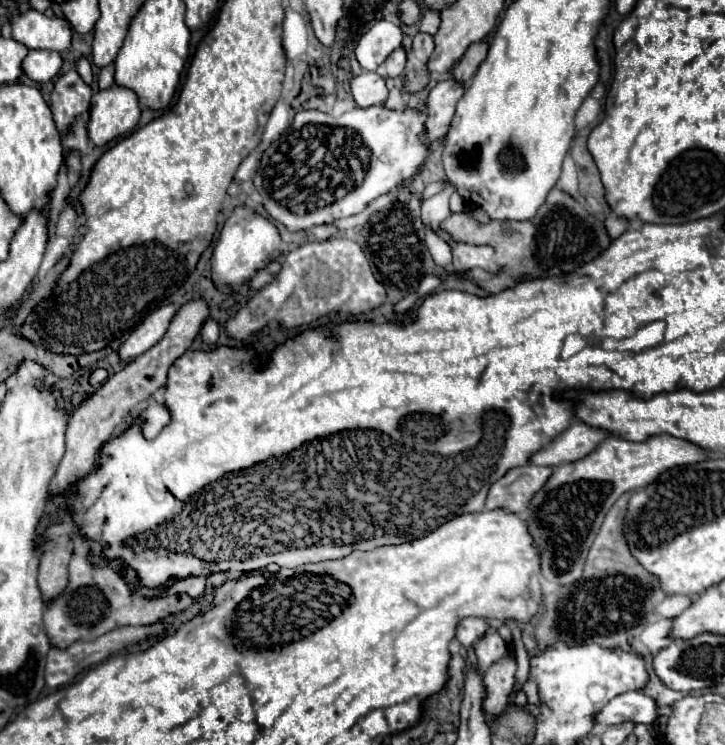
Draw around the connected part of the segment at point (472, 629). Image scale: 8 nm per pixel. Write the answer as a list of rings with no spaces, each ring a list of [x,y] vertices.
[[[465,617],[459,621],[457,625],[457,641],[461,641],[465,647],[473,647],[475,641],[489,629],[489,625],[485,623],[485,619],[479,617]]]

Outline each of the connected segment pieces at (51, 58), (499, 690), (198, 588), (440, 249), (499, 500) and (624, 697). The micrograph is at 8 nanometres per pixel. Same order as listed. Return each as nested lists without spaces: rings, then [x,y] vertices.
[[[29,51],[23,61],[23,71],[29,79],[47,83],[51,81],[63,65],[63,59],[57,51]]]
[[[507,649],[507,655],[491,663],[491,667],[483,673],[483,683],[487,685],[487,717],[499,717],[499,713],[503,713],[503,709],[507,707],[509,695],[515,687],[515,673],[517,661],[513,649]]]
[[[197,575],[185,577],[185,579],[177,581],[177,583],[175,583],[167,593],[163,593],[163,595],[171,595],[171,593],[189,593],[193,599],[197,599],[197,597],[205,591],[207,579],[209,579],[209,577],[197,577]]]
[[[425,233],[425,243],[429,247],[433,261],[439,267],[445,269],[451,265],[451,249],[447,249],[447,245],[443,245],[443,241],[439,241],[439,237],[435,237],[435,233]]]
[[[523,465],[509,469],[499,481],[495,481],[487,493],[485,509],[505,509],[509,513],[521,513],[531,501],[531,493],[543,487],[543,481],[551,475],[551,469],[539,469],[537,465]]]
[[[627,691],[611,699],[601,711],[595,713],[593,719],[601,725],[617,725],[625,721],[651,725],[657,721],[657,705],[641,691]]]

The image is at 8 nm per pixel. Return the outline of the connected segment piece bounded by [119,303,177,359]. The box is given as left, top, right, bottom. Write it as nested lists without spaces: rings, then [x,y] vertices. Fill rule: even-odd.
[[[173,303],[163,305],[149,313],[145,321],[131,333],[131,337],[123,343],[119,349],[119,355],[123,359],[135,359],[137,355],[143,355],[147,349],[151,349],[167,331],[177,307]]]

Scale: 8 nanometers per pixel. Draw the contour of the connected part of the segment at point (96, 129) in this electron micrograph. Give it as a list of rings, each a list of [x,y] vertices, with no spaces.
[[[111,85],[109,89],[97,91],[91,99],[91,113],[89,113],[89,123],[87,123],[87,131],[89,137],[95,145],[107,145],[111,139],[133,131],[137,121],[141,115],[141,105],[139,105],[139,97],[133,89],[121,87],[121,85]]]

